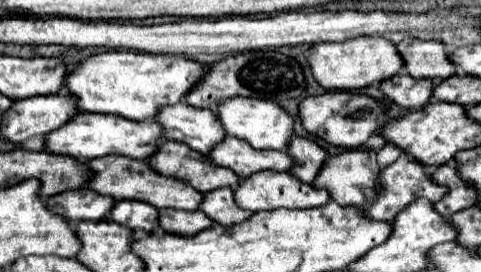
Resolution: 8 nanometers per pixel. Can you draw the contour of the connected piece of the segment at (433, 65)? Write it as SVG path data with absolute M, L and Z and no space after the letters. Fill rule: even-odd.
M404 38L398 44L398 52L406 62L408 74L414 78L448 78L456 74L454 64L446 60L444 44L436 40L420 40L420 38Z

